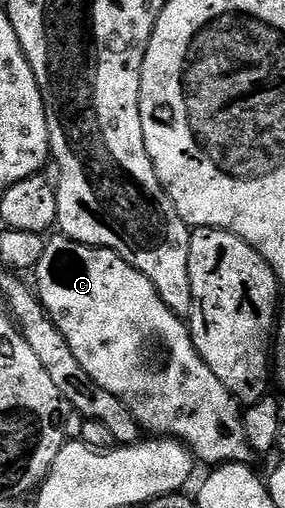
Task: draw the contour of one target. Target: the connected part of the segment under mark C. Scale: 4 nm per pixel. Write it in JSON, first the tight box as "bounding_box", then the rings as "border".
{"bounding_box":[35,235,251,467],"border":[[[64,235],[50,236],[45,243],[43,259],[35,270],[35,292],[51,319],[63,331],[63,339],[71,346],[83,371],[111,391],[131,411],[142,430],[153,435],[168,435],[186,445],[198,462],[210,461],[216,467],[222,463],[245,463],[251,457],[247,435],[244,434],[242,406],[237,398],[219,383],[215,371],[203,363],[189,334],[188,324],[155,291],[151,279],[110,249],[81,245]]]}

